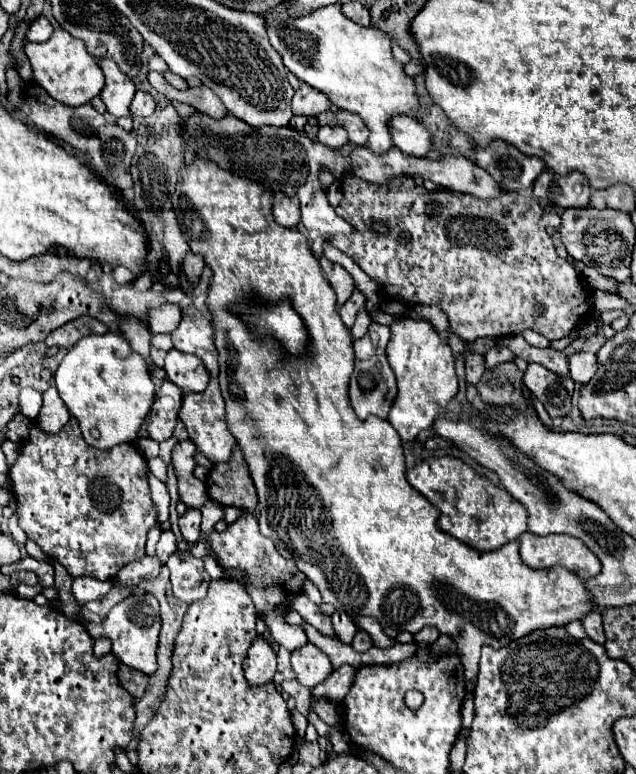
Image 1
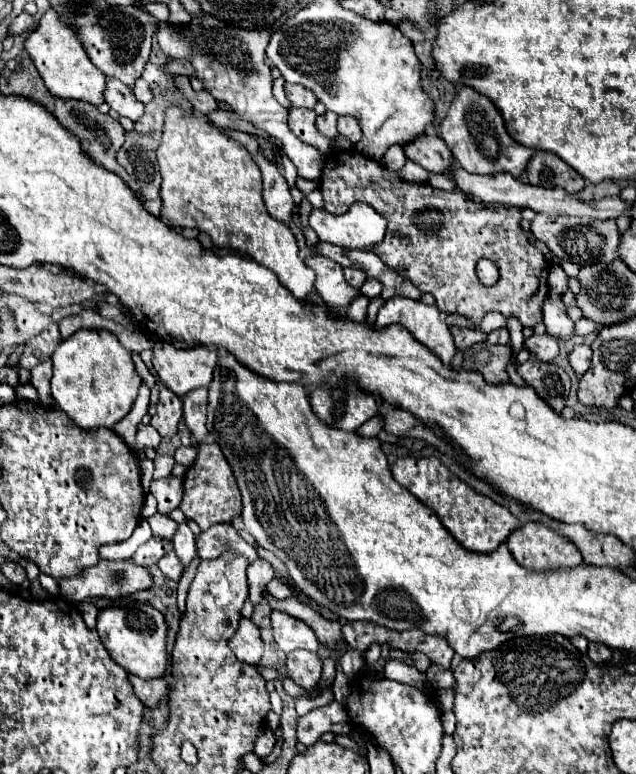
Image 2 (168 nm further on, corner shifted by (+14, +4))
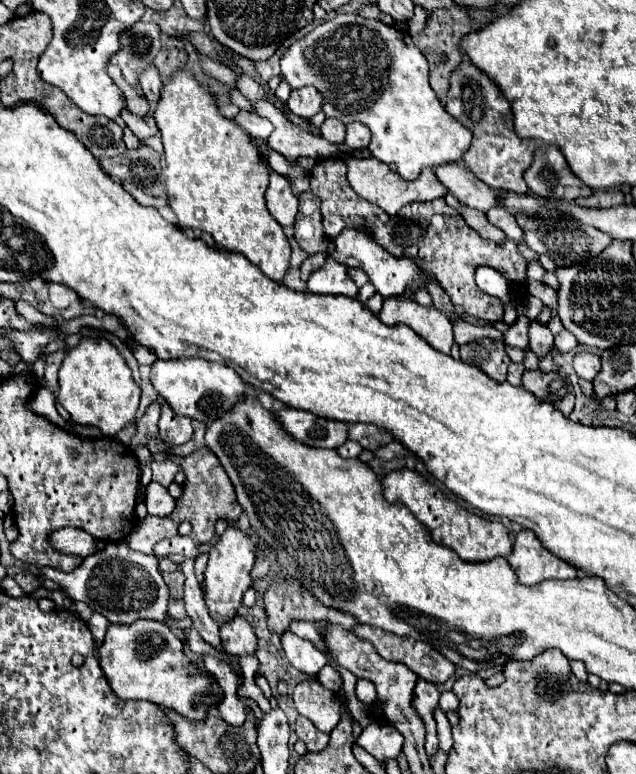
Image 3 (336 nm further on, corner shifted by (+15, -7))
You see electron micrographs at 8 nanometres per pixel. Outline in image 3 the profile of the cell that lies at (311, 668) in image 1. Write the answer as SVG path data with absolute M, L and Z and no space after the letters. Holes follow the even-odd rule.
M308 678L298 682L294 688L294 704L296 710L322 732L330 732L340 720L340 698L318 680Z

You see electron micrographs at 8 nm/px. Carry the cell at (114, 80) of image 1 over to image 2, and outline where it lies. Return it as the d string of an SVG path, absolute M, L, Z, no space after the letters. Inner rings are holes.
M111 77L107 79L105 101L109 103L111 109L115 109L123 117L129 117L131 121L137 121L145 111L145 105L133 97L133 91L121 81L111 79Z

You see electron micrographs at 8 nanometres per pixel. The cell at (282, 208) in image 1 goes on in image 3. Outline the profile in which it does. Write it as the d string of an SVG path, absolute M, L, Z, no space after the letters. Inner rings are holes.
M260 156L260 162L266 164L268 172L270 172L270 184L266 190L266 208L272 214L272 218L282 226L294 226L296 214L298 214L298 198L292 194L290 184L284 176L280 176L278 172L272 174L272 168L268 164L268 160L264 156Z

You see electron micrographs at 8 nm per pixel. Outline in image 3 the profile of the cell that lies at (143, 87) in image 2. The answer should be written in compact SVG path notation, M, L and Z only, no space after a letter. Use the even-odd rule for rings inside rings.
M148 66L142 74L140 74L140 86L144 90L144 96L148 100L148 104L156 104L160 100L160 90L162 90L162 80L156 72L154 66Z

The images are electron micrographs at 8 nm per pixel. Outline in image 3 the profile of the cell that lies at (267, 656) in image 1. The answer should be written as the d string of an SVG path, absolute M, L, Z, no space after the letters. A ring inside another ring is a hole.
M236 616L230 624L220 628L222 648L232 656L254 656L256 654L256 634L246 618Z

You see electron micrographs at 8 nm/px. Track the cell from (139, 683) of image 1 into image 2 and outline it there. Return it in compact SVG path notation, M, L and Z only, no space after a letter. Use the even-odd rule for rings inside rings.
M129 675L129 681L135 689L135 695L147 705L147 707L159 707L161 699L169 697L171 691L171 683L163 681L163 679L139 679Z

